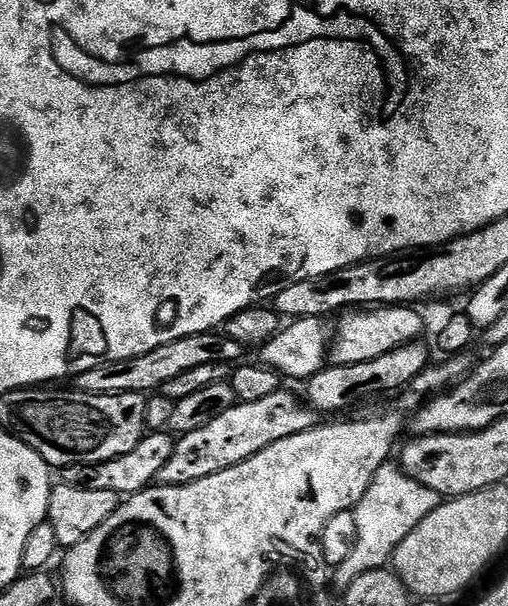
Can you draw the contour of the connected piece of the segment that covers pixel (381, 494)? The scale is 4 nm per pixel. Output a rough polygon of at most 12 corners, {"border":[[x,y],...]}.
{"border":[[398,465],[382,467],[356,517],[339,588],[391,562],[440,497]]}

